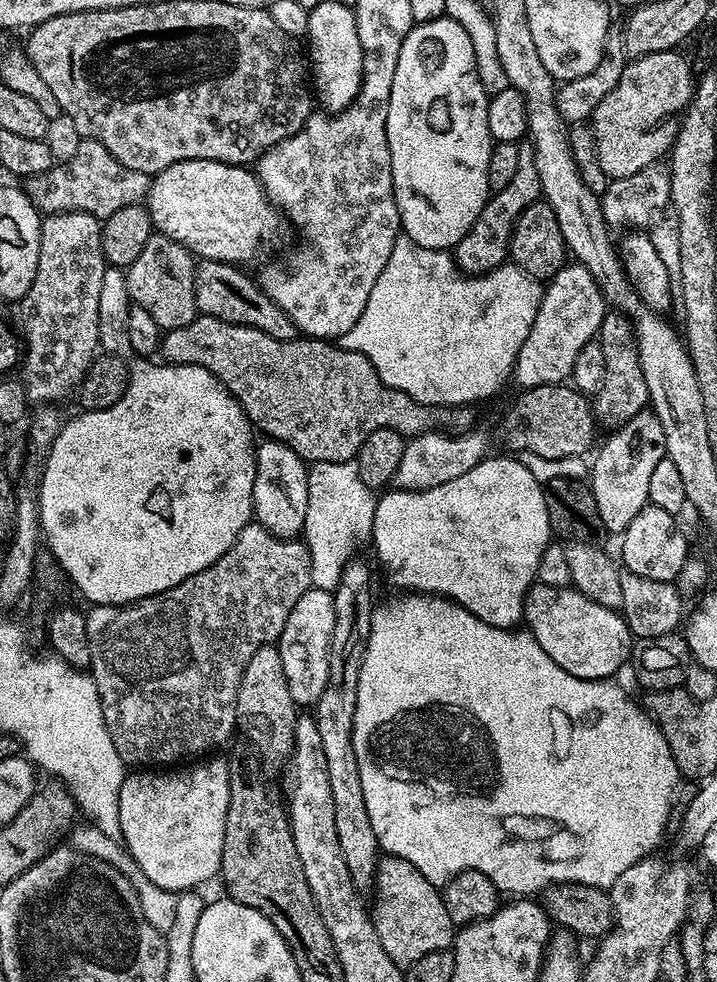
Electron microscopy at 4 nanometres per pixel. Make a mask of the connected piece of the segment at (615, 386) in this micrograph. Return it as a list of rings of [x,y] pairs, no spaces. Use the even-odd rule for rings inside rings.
[[[608,310],[602,318],[598,333],[598,346],[605,358],[605,385],[595,394],[591,401],[592,415],[595,423],[607,430],[615,430],[626,426],[634,414],[645,411],[649,407],[646,378],[642,374],[640,355],[636,349],[636,334],[632,321],[622,312]]]

